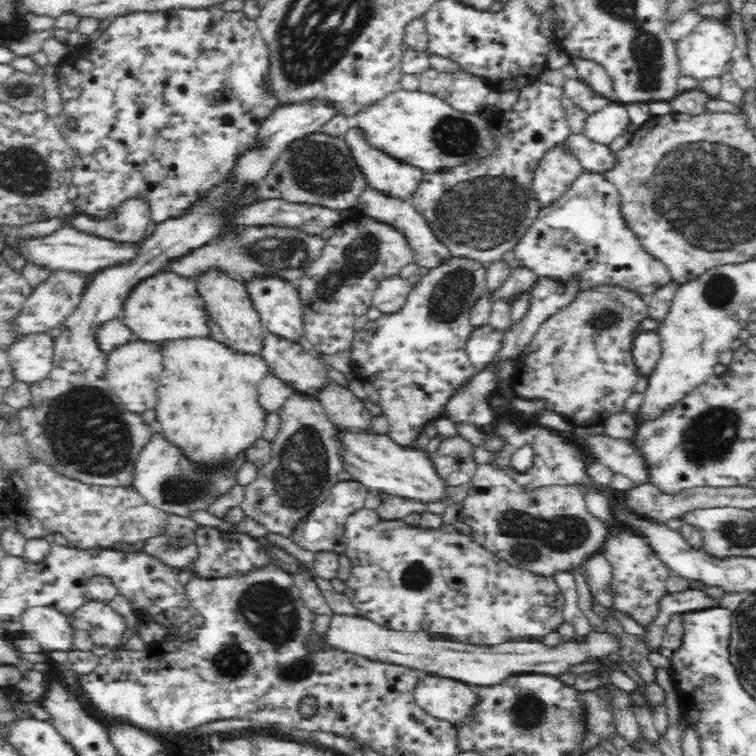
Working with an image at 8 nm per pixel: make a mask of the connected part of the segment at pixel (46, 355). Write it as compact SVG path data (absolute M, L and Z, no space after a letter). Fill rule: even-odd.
M47 331L21 335L8 351L17 379L34 383L53 370L55 338Z

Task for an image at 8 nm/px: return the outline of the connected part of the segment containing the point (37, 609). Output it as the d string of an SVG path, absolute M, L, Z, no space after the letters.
M54 604L29 607L22 616L24 635L34 637L47 653L52 650L68 652L73 649L75 630L68 614Z

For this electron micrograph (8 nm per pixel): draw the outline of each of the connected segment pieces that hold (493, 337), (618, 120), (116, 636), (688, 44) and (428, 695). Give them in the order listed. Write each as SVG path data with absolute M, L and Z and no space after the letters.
M490 324L475 327L467 344L467 353L477 372L490 368L497 358L505 338L505 330Z
M612 102L609 106L587 116L582 126L583 133L598 144L608 145L624 133L629 122L624 103Z
M89 599L71 613L76 628L88 631L95 644L114 649L126 638L124 619L107 602Z
M702 19L695 28L681 40L675 42L679 72L701 82L707 78L720 77L725 64L736 54L735 37L727 22Z
M419 672L412 692L420 708L453 725L458 724L474 704L474 691L469 685L431 673Z

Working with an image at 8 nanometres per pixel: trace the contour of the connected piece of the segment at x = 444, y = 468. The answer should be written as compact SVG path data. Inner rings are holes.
M457 433L442 439L438 450L431 454L431 460L437 472L455 487L470 481L476 474L480 466L474 458L476 448L468 438Z

